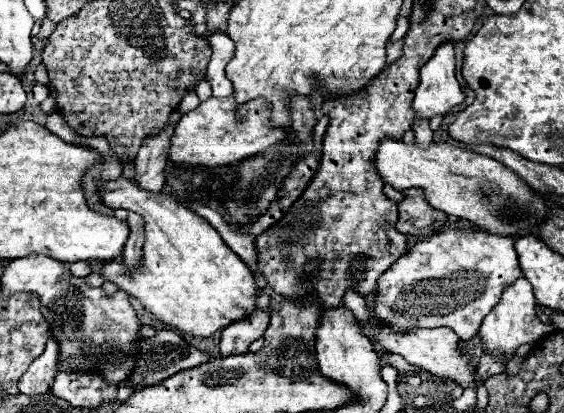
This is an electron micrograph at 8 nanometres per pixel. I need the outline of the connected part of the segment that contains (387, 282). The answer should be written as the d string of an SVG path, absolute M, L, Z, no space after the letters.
M449 228L419 240L411 246L405 256L397 260L397 264L389 266L381 278L377 280L377 298L373 304L371 318L379 324L387 324L397 332L409 332L415 328L439 328L447 326L461 336L461 340L471 340L483 322L483 318L491 312L491 308L501 300L503 290L513 284L521 276L515 242L509 236L495 236L485 230L465 230L465 228Z

